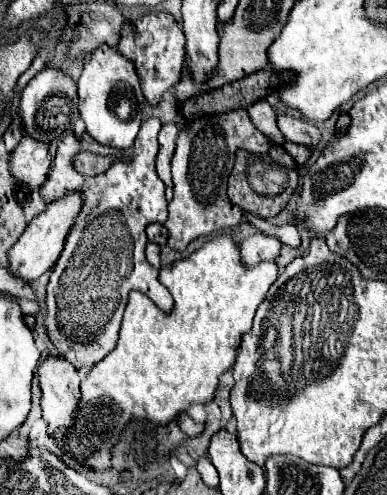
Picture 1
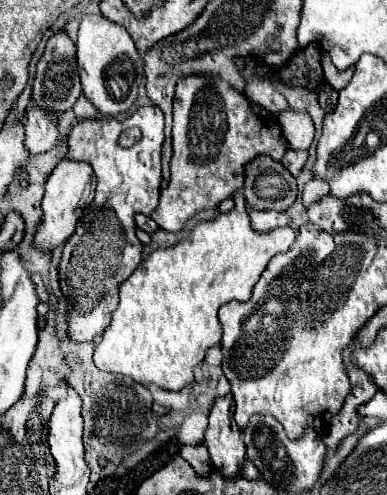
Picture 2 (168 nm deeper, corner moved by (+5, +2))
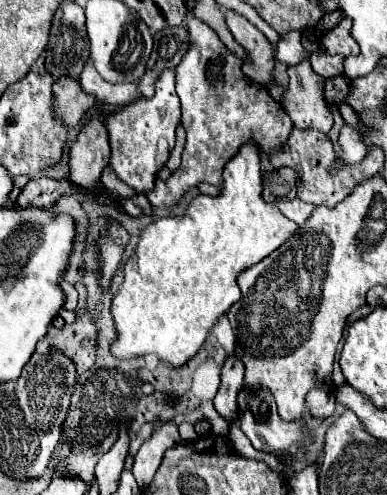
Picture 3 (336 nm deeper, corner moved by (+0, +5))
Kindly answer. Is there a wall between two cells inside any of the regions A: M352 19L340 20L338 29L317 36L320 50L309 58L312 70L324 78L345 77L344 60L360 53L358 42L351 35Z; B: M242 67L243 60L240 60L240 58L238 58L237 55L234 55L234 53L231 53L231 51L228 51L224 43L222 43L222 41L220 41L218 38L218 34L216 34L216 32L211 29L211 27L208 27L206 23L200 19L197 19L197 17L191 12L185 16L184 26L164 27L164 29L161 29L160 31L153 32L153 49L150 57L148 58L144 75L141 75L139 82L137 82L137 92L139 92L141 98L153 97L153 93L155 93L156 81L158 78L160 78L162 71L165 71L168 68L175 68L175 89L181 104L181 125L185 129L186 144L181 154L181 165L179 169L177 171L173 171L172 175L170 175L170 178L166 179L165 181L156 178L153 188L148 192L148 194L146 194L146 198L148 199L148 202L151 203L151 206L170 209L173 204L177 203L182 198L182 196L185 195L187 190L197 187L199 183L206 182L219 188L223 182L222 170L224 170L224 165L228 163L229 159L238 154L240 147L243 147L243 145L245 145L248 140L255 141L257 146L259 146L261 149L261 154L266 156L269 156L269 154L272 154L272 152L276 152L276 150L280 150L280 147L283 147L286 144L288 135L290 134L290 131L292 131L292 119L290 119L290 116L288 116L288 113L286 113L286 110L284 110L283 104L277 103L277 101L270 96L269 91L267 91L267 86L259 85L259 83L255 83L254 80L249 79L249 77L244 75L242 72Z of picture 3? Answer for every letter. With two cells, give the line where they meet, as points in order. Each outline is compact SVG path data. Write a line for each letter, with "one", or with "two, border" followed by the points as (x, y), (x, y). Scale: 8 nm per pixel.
A: two, border (320, 49), (329, 54), (339, 54), (344, 58)
B: two, border (184, 25), (187, 31), (188, 49), (175, 67)

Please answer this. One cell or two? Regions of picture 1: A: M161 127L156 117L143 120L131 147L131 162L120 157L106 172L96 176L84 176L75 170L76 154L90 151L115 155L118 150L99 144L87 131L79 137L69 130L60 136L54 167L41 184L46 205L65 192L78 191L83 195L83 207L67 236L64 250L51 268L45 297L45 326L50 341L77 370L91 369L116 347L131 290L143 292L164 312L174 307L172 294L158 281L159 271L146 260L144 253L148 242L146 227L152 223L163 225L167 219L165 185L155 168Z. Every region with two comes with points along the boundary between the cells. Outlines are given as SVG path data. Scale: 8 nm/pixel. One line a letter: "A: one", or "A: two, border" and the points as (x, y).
A: one

